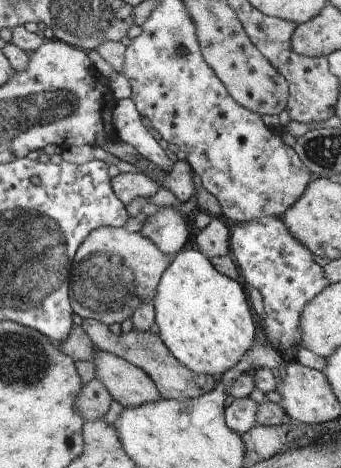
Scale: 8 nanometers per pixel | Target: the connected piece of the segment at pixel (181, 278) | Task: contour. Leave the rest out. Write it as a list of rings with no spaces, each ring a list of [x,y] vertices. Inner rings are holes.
[[[183,249],[162,273],[154,295],[156,323],[166,349],[193,373],[223,376],[255,341],[246,294],[242,281],[218,273],[201,251]]]

